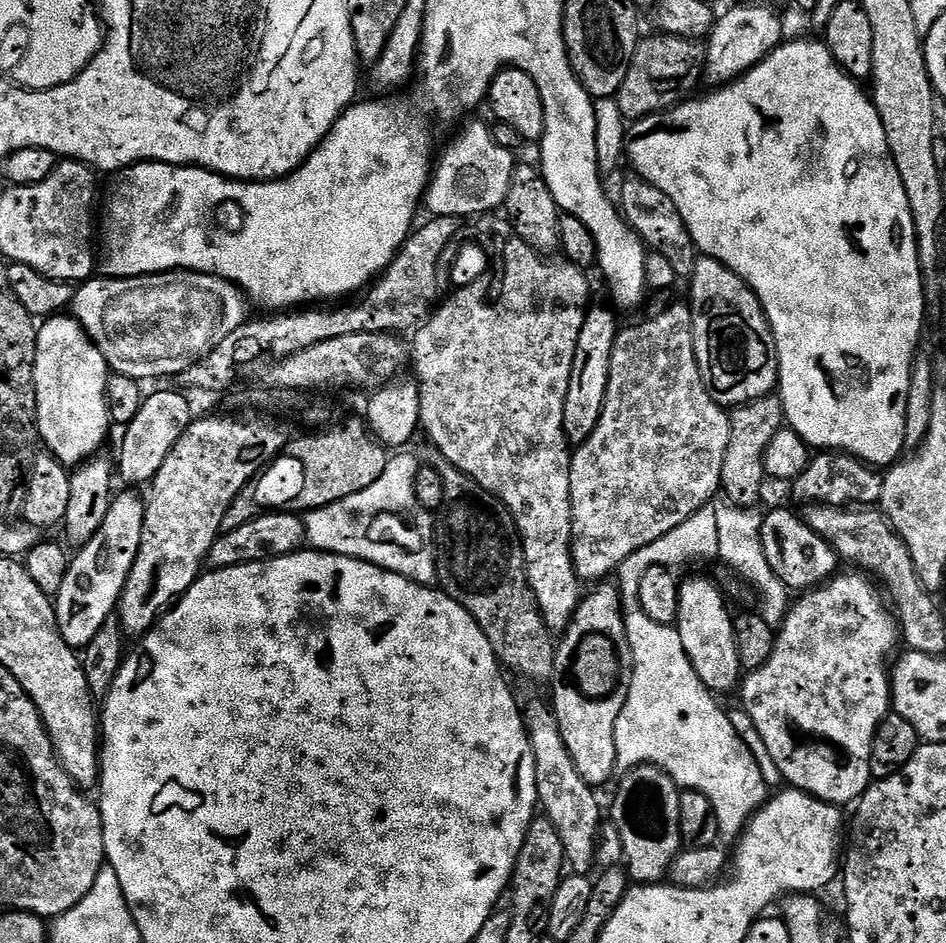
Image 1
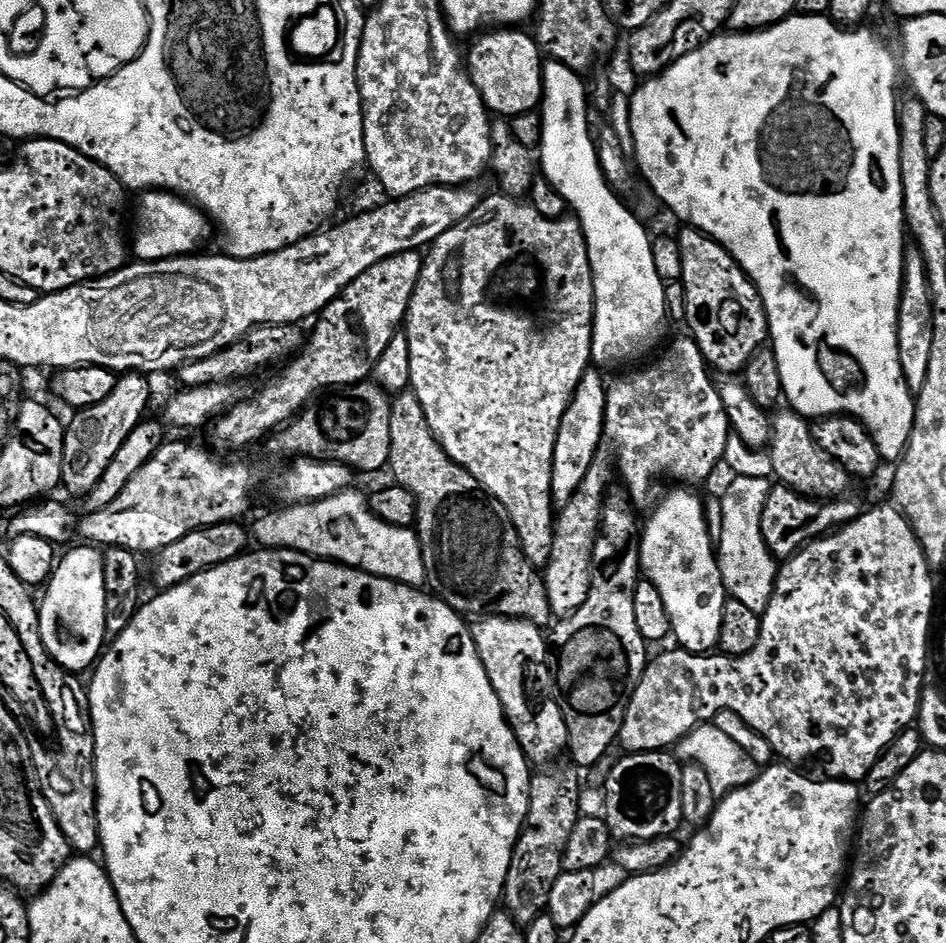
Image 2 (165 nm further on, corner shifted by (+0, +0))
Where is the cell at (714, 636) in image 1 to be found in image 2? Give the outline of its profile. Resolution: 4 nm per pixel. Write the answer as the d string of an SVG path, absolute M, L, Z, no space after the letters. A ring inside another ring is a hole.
M680 486L675 489L660 505L651 509L652 517L642 528L640 538L640 570L641 573L658 586L658 594L662 594L662 602L666 602L666 614L670 614L670 626L675 643L684 651L693 654L708 654L720 643L722 634L722 610L726 593L717 549L714 538L708 529L708 514L705 501L695 496L695 491Z

